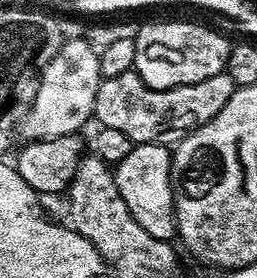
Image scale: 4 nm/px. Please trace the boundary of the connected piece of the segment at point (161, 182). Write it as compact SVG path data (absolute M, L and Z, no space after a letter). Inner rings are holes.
M140 142L132 145L129 156L114 167L117 192L125 200L125 208L133 212L133 220L157 240L171 242L176 237L175 191L171 176L172 151L158 142Z

